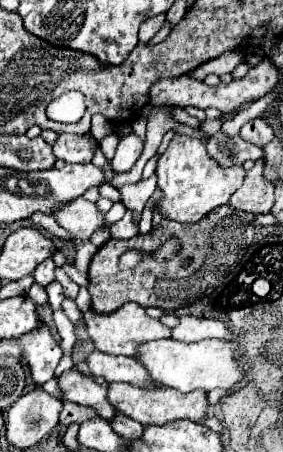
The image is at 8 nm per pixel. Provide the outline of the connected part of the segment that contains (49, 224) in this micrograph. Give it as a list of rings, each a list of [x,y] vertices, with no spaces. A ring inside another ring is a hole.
[[[36,212],[36,214],[32,214],[32,216],[30,216],[30,220],[36,224],[36,228],[44,228],[44,230],[48,230],[52,236],[56,236],[56,238],[72,240],[72,236],[70,236],[68,232],[64,232],[64,230],[62,230],[62,226],[58,226],[50,214]]]

